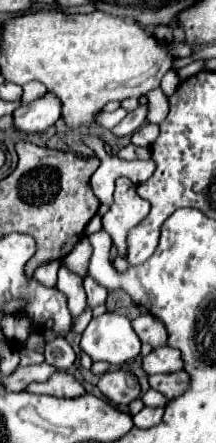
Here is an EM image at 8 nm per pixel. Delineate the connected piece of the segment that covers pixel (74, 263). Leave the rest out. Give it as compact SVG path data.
M83 236L83 238L75 244L75 248L71 250L71 254L67 254L61 262L63 262L63 266L67 266L73 274L85 278L85 276L87 276L89 258L91 258L91 244L89 244L89 240Z

